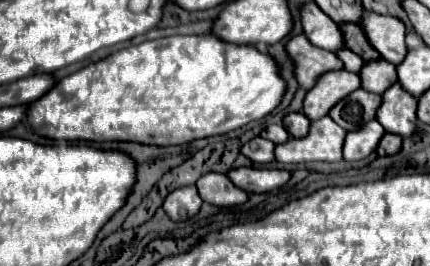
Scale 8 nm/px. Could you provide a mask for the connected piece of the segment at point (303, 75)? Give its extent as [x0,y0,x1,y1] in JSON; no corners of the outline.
[285,35,343,89]

